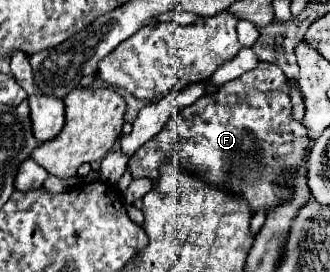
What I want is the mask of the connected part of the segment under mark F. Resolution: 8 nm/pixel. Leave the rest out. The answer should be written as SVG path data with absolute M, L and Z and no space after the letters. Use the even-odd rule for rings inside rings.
M259 63L253 71L221 85L217 93L199 97L189 107L179 107L157 135L135 151L127 171L133 179L147 177L155 185L159 167L169 157L177 157L197 177L225 185L235 197L245 199L253 213L269 213L291 199L291 177L301 167L307 147L309 131L291 113L287 77L277 65Z

